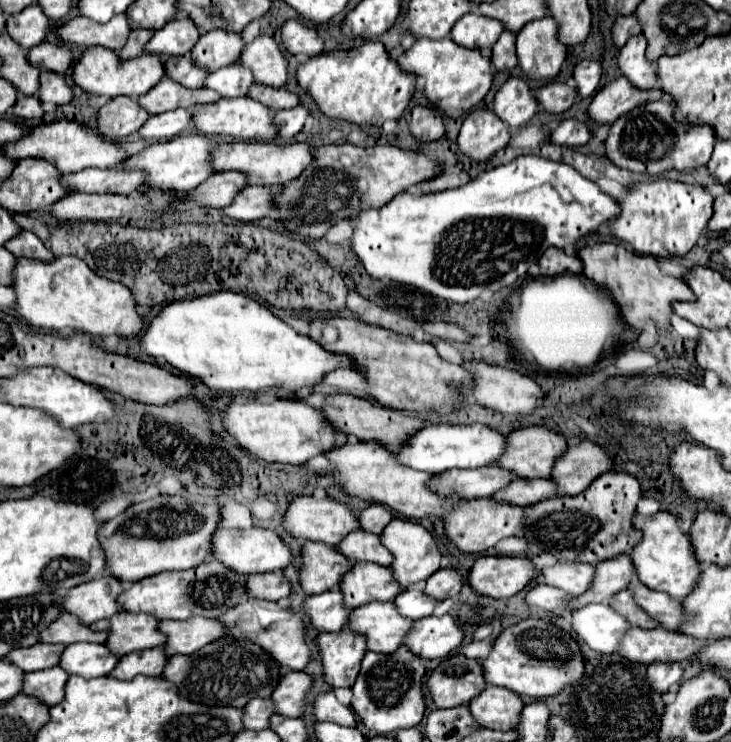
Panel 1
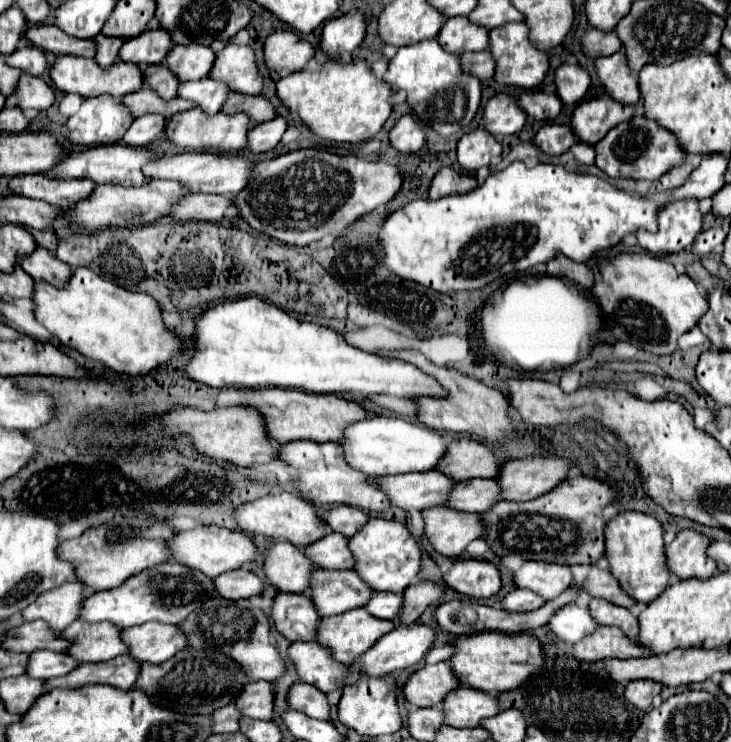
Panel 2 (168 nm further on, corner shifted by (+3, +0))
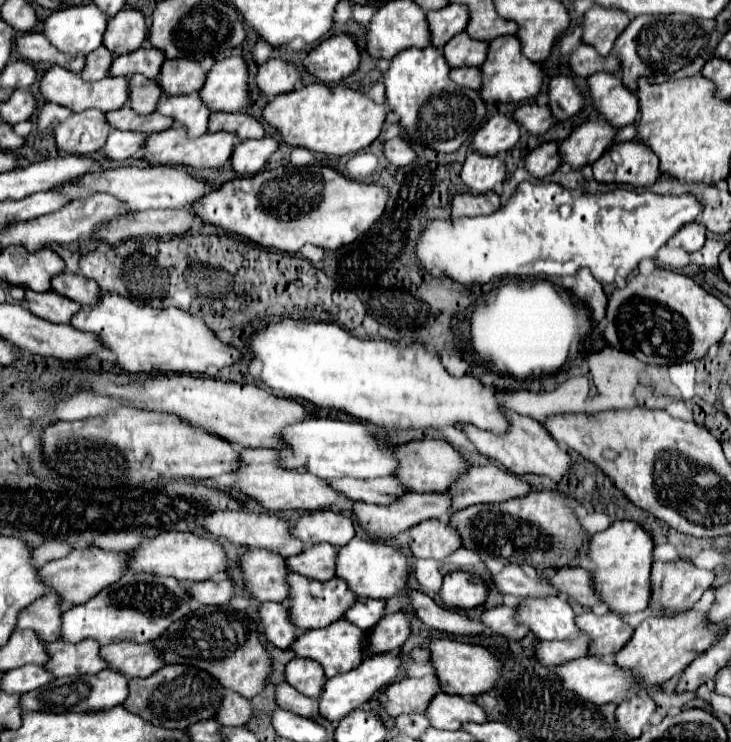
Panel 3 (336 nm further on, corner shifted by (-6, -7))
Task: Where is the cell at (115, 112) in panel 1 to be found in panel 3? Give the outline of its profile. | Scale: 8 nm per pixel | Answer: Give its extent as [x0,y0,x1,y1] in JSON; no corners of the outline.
[54,110,112,156]

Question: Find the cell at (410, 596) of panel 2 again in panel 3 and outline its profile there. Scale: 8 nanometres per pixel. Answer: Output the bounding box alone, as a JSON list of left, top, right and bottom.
[368,612,410,652]

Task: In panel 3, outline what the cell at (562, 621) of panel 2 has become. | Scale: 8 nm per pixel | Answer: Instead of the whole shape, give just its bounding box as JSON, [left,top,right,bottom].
[516,598,576,640]

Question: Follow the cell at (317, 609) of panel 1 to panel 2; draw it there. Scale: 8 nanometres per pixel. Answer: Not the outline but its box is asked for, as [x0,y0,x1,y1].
[271,593,319,641]

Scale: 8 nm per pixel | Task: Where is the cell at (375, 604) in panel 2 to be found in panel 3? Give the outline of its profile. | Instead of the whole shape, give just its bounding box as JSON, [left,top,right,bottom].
[344,598,384,630]

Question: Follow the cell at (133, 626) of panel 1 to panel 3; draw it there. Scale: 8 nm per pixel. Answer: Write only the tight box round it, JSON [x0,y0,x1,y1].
[46,638,108,676]

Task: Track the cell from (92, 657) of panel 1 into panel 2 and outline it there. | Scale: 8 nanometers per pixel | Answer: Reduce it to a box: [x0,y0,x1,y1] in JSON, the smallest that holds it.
[25,651,75,679]

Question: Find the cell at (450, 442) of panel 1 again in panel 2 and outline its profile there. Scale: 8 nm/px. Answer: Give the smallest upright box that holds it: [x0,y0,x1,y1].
[339,415,447,477]

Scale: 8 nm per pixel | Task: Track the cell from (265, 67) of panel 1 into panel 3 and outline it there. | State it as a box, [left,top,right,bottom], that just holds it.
[200,54,250,112]

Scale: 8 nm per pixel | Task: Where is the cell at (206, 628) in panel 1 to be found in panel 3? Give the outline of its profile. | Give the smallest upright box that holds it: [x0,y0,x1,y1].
[100,642,164,678]

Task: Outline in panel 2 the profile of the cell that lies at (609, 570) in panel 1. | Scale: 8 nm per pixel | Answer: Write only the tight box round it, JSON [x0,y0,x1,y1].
[435,589,583,635]

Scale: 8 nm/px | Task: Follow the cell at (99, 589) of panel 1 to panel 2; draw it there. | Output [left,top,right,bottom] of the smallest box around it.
[23,581,85,633]

